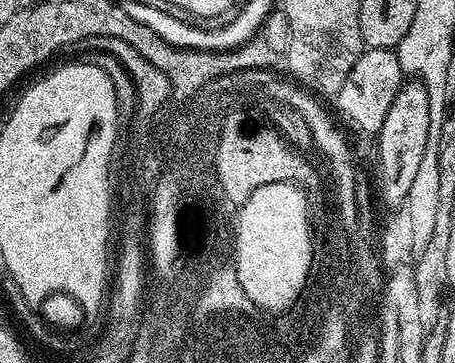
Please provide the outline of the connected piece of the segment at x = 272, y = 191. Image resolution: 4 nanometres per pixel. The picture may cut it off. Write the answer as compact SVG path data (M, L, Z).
M277 182L263 184L262 187L255 188L250 198L243 203L241 208L236 211L237 218L237 234L232 241L237 246L237 254L241 254L241 283L245 285L245 290L252 294L252 298L261 302L261 306L274 307L281 310L283 306L289 306L289 302L293 302L293 295L301 290L299 284L301 281L307 280L307 268L309 267L309 234L305 234L305 218L311 213L311 203L303 198L303 194L299 192L299 188L291 182Z

